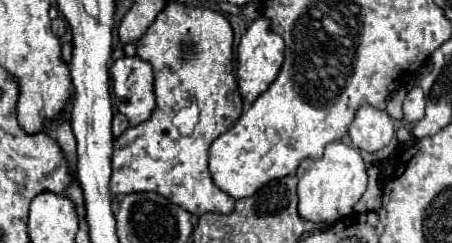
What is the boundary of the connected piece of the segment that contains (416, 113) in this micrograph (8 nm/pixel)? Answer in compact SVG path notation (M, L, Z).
M414 86L408 90L404 100L404 118L408 124L414 124L422 120L424 116L424 92L420 86Z

